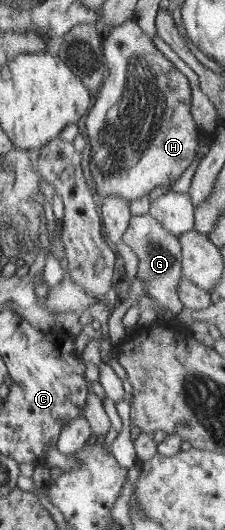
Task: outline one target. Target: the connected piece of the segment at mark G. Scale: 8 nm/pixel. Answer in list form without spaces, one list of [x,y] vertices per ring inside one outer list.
[[[149,213],[141,216],[130,216],[127,228],[123,231],[121,240],[131,249],[137,258],[136,278],[142,280],[144,292],[150,298],[157,300],[173,315],[179,314],[182,302],[178,299],[176,288],[182,277],[180,244],[177,237],[167,232]]]

